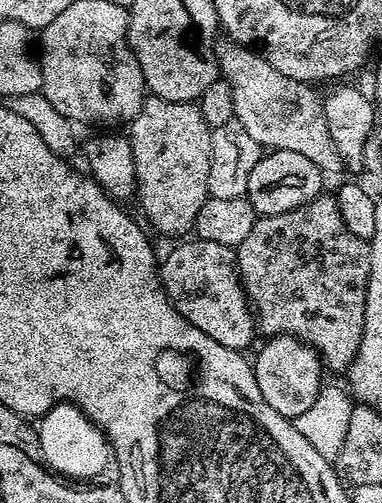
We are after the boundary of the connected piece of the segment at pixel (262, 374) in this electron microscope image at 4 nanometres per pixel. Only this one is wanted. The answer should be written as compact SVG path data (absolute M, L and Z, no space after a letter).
M298 337L268 338L266 345L257 353L257 358L252 358L255 383L259 383L259 391L263 391L263 399L279 411L279 415L287 418L298 417L315 403L319 391L323 387L321 373L323 374L323 362L317 356L310 345L306 345Z

